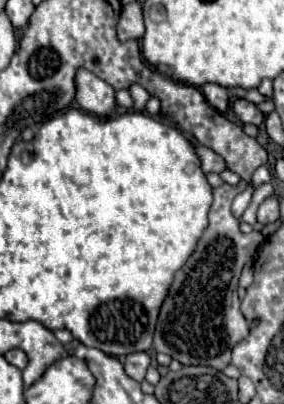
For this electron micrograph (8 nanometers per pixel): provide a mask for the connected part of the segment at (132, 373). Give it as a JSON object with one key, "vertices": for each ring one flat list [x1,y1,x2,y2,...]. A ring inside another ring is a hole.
{"vertices":[[133,352,133,354,127,354,125,360,123,360,123,368,125,368,125,374,137,382,143,382,145,378,145,372,149,368,149,356,145,352]]}

